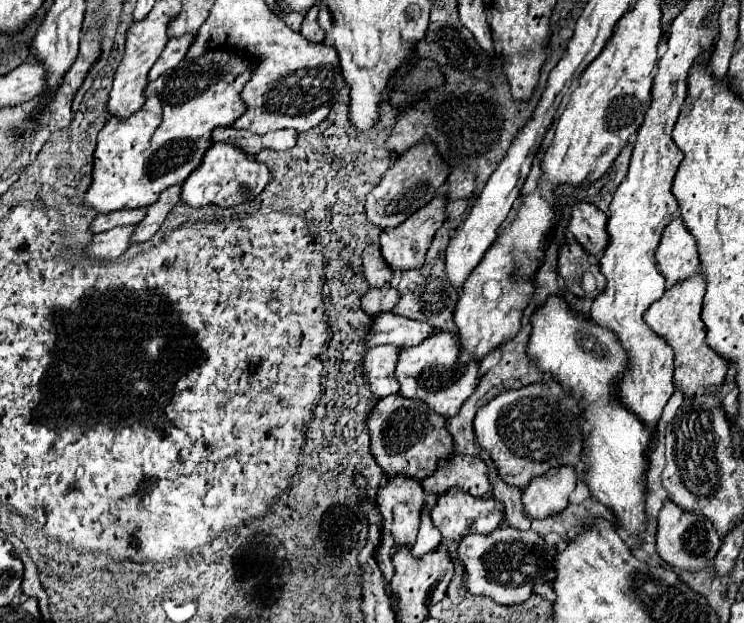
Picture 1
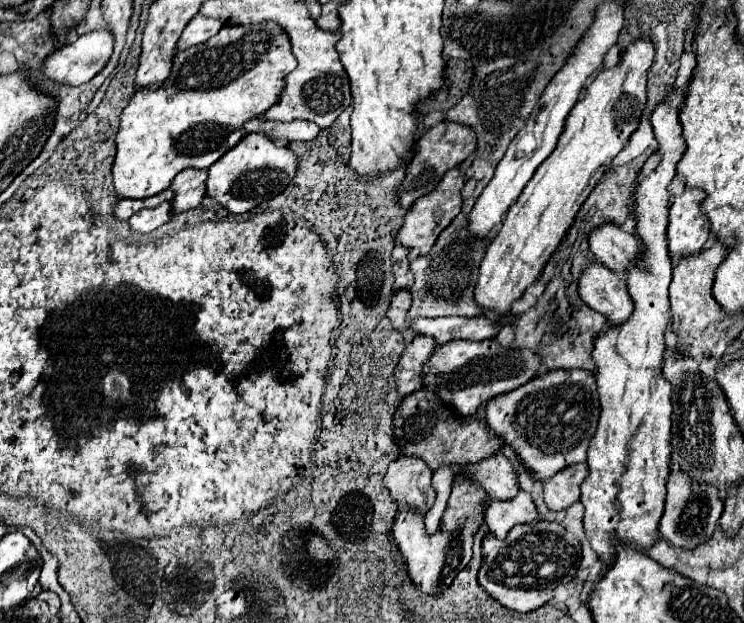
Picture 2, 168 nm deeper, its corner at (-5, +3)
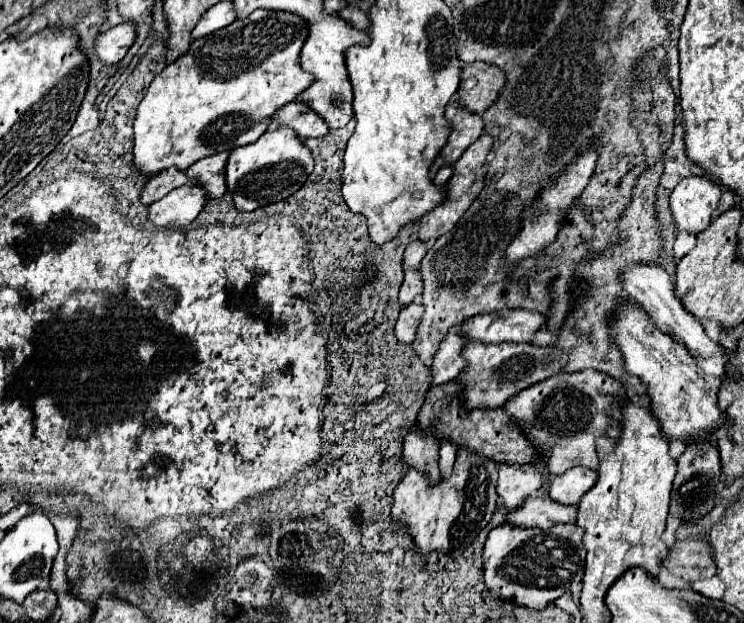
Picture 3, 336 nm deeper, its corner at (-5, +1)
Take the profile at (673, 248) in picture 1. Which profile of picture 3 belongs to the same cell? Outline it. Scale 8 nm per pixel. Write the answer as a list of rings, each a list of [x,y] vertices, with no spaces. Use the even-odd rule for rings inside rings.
[[[689,176],[681,180],[671,194],[671,210],[677,230],[697,234],[711,224],[711,216],[719,204],[721,188],[705,176]]]

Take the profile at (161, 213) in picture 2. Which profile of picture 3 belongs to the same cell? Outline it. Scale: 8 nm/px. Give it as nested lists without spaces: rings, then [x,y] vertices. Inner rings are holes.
[[[187,184],[153,202],[149,208],[149,220],[155,226],[185,226],[197,218],[207,202],[209,196],[205,194],[203,186]]]

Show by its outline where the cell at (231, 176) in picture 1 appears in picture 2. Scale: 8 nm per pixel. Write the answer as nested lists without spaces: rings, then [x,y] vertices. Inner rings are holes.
[[[247,134],[235,148],[225,152],[207,172],[207,196],[223,204],[233,214],[249,212],[251,208],[281,194],[297,168],[295,154],[285,146],[277,146],[263,134]]]

